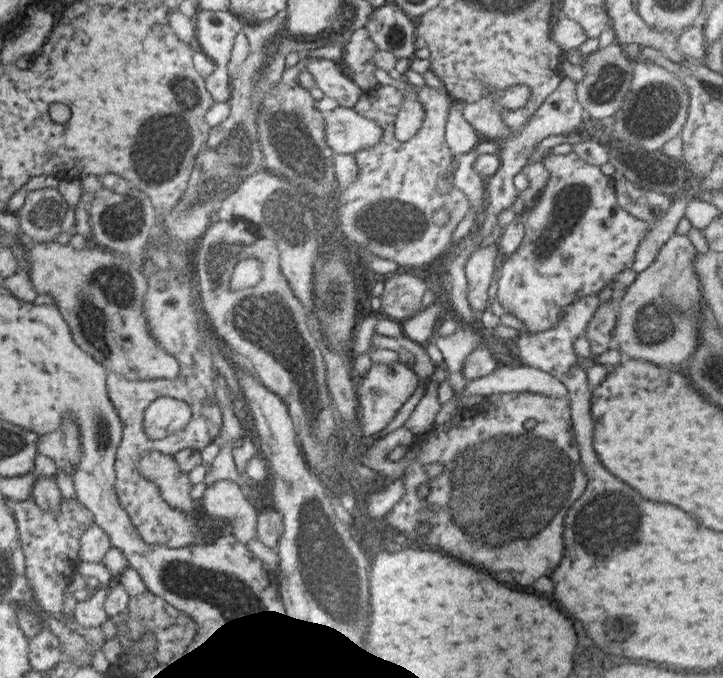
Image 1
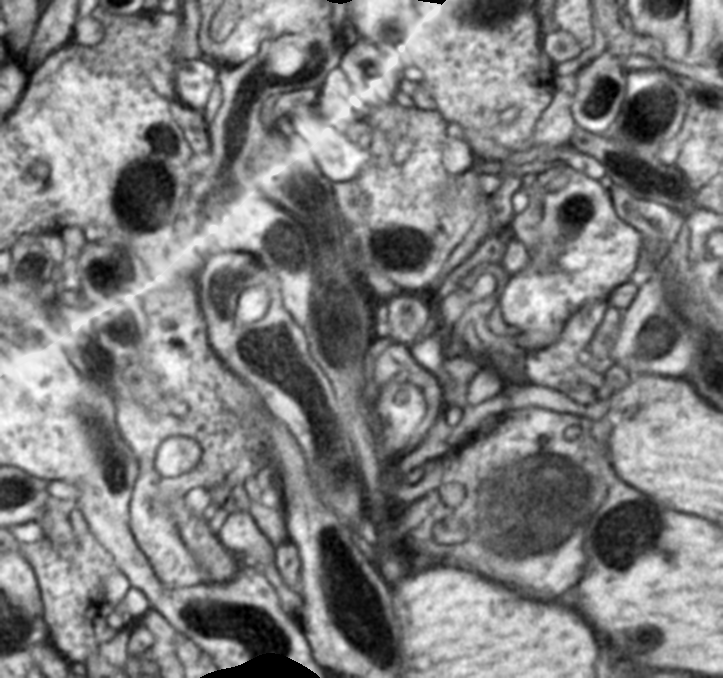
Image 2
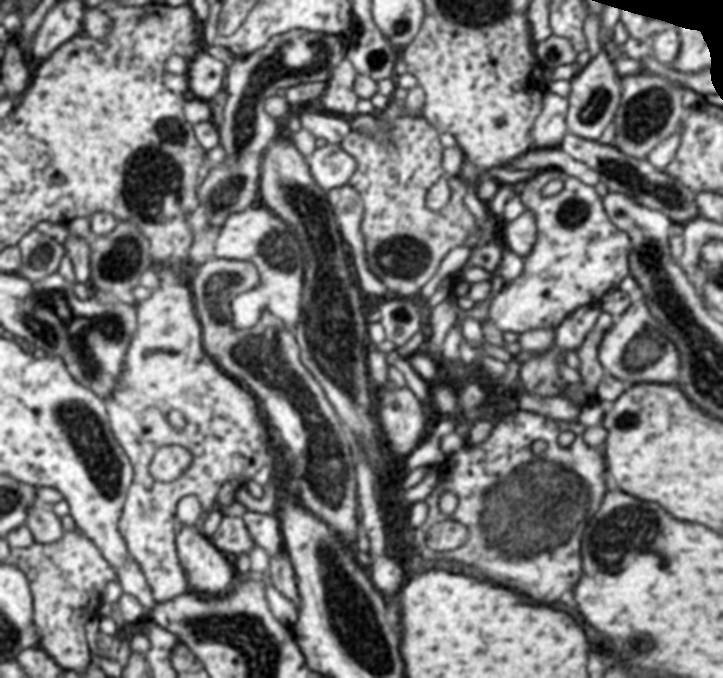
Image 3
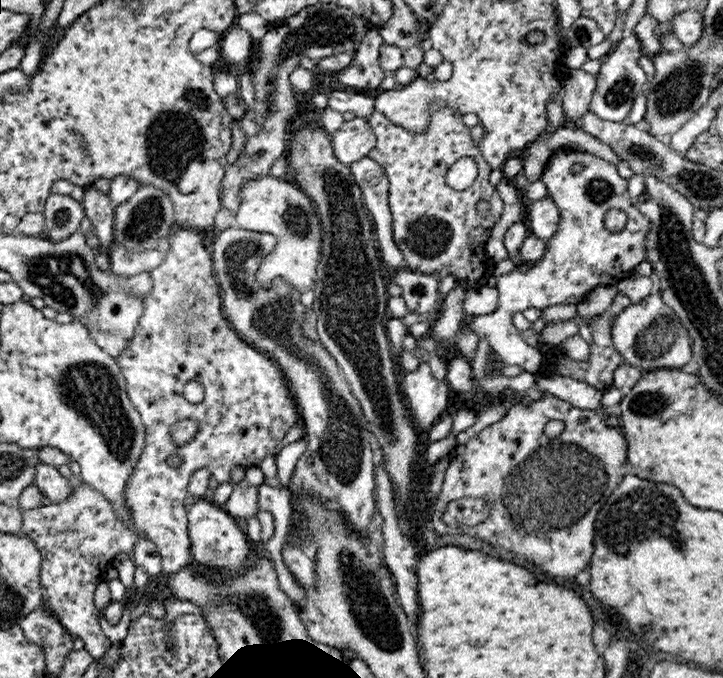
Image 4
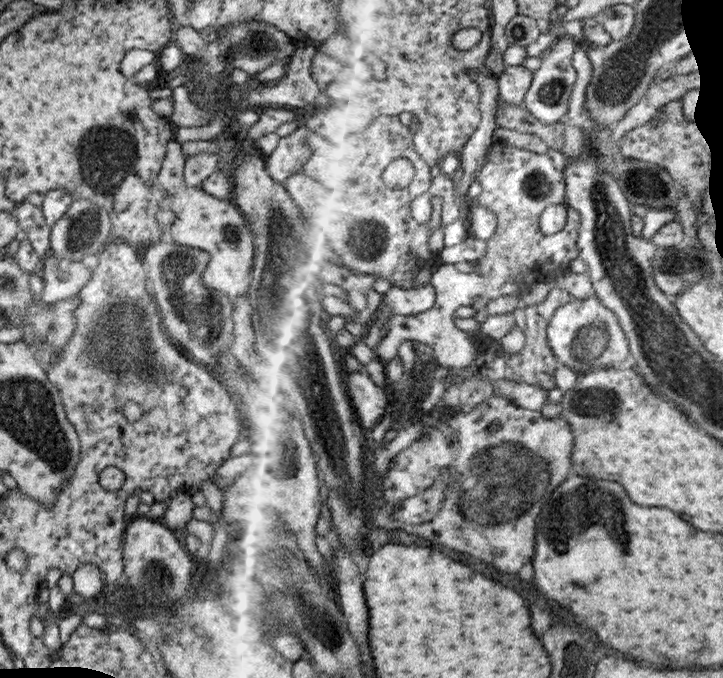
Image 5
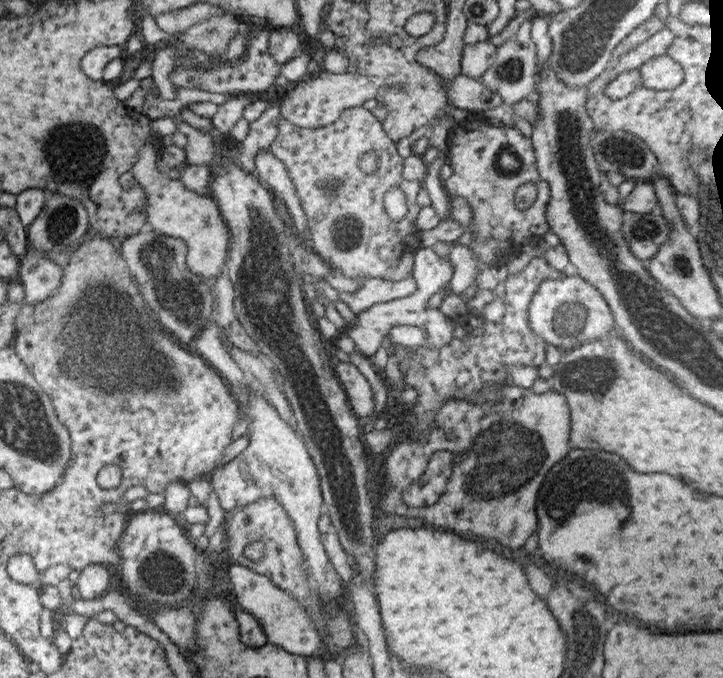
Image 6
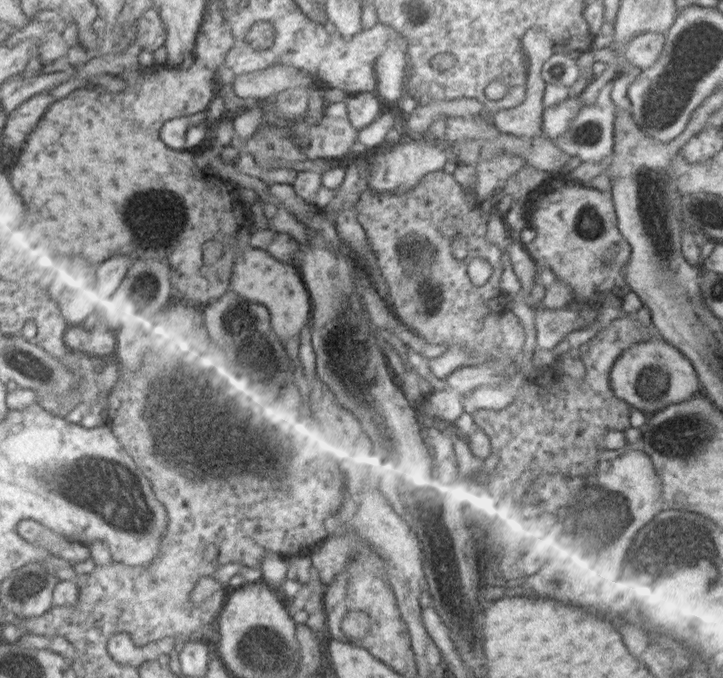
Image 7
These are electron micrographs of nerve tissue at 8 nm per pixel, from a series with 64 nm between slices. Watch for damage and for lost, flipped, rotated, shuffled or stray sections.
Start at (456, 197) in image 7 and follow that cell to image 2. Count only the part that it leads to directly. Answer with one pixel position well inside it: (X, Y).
(412, 221)

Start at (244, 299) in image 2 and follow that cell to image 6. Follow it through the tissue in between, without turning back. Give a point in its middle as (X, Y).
(173, 211)

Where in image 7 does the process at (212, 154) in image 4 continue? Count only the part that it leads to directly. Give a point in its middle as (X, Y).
(94, 178)

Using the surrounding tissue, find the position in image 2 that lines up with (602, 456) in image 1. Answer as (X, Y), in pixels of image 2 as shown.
(616, 469)

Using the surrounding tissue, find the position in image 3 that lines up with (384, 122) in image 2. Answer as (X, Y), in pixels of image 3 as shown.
(377, 129)

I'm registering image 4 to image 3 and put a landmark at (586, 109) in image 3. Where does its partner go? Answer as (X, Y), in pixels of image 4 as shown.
(611, 92)

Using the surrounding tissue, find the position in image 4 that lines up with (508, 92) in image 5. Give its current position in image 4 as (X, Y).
(574, 93)

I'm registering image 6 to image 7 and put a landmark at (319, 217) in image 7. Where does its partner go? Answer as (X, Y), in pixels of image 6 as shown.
(238, 151)

